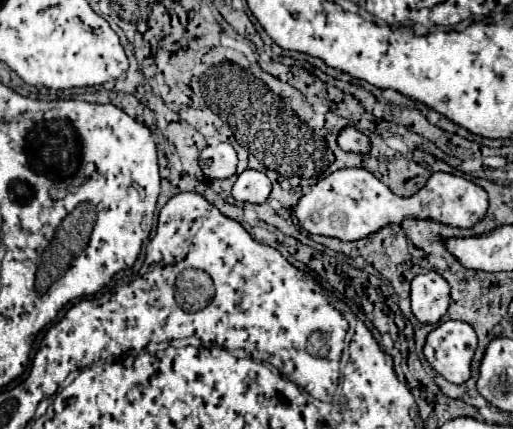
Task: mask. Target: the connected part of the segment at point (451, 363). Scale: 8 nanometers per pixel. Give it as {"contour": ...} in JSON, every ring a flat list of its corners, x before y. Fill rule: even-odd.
{"contour":[[465,321,439,323,425,339,423,355,429,365,455,385,463,385,471,377,471,359,477,349,477,335]]}

